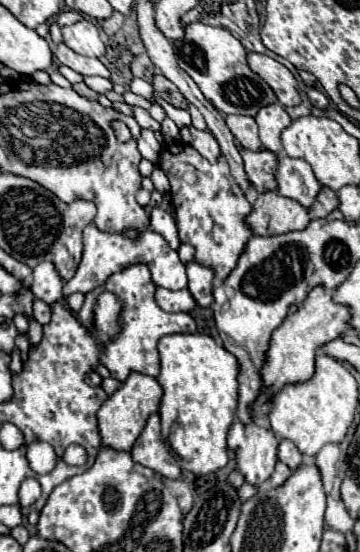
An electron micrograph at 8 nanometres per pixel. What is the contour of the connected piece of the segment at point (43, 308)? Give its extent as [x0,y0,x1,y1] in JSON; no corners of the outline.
[32,299,50,323]

